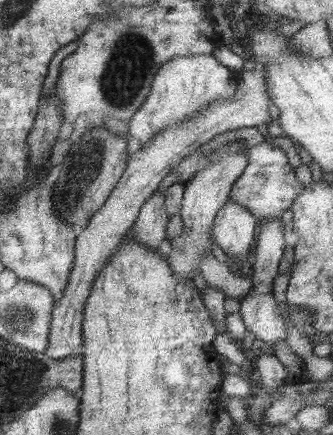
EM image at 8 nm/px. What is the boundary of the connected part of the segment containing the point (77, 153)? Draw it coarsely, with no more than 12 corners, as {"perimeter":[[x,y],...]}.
{"perimeter":[[102,126],[70,146],[54,210],[79,231],[127,167],[126,142]]}

